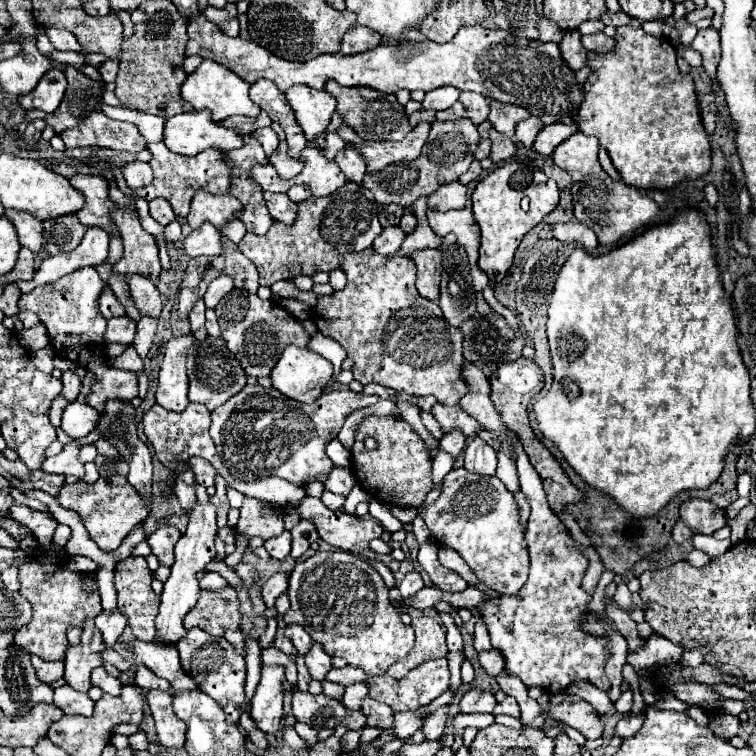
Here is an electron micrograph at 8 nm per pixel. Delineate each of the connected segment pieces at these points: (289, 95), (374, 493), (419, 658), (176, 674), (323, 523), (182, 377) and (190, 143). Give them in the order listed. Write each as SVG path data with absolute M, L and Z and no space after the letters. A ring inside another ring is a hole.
M296 85L296 87L290 87L286 91L286 103L292 107L294 115L296 115L296 121L300 123L304 135L308 141L316 141L318 147L322 147L324 143L324 129L328 127L330 123L330 117L336 109L336 99L332 99L332 95L328 95L326 91L316 91L308 85Z
M366 417L356 431L356 443L352 447L352 471L358 481L358 485L372 497L378 499L384 505L398 505L398 507L420 507L426 493L432 489L432 459L428 455L428 449L424 441L412 431L412 427L406 421L396 421L394 417ZM372 435L378 443L374 451L368 451L364 447L364 437Z
M422 615L418 619L412 619L412 629L416 631L414 647L410 649L410 653L406 655L406 659L402 663L394 663L386 671L394 679L404 679L404 675L408 675L408 671L412 671L414 667L418 667L430 659L440 659L440 657L448 655L446 631L434 617Z
M132 639L128 643L128 647L142 665L146 665L158 677L170 681L174 691L196 689L196 683L184 673L182 665L180 665L178 651L176 651L174 643L160 643L160 641L144 643L140 639Z
M304 497L304 499L300 501L300 505L298 505L298 511L300 511L302 519L312 521L312 523L316 525L320 539L326 541L328 545L332 545L332 547L336 547L336 549L342 549L342 551L348 551L348 553L354 553L354 555L360 555L360 557L366 557L366 559L370 559L370 561L380 561L380 563L384 563L386 567L390 567L392 571L396 571L396 569L400 567L400 563L398 563L392 555L378 555L378 553L374 553L374 551L368 547L370 539L380 537L382 531L384 531L376 521L368 521L368 519L356 517L356 515L348 515L348 513L344 513L344 511L332 511L332 509L328 509L328 507L326 507L320 499L316 499L316 497Z
M192 333L178 335L166 343L166 353L162 359L156 403L168 411L184 411L188 401L188 375L186 375L186 357L188 349L194 343Z
M208 111L178 113L166 119L164 143L172 153L198 155L208 147L230 151L242 147L242 135L234 129L226 129L214 123Z

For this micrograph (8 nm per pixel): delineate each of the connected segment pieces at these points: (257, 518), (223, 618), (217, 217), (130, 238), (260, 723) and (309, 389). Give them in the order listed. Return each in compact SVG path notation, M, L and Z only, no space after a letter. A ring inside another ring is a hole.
M244 495L236 531L246 539L262 537L266 541L270 537L276 537L284 531L284 507L272 501Z
M232 587L218 593L202 591L198 603L184 617L184 627L200 627L214 637L222 637L226 629L240 629L236 591Z
M196 191L186 219L192 229L198 229L202 223L210 221L216 229L222 231L232 219L236 219L238 211L240 211L240 203L230 193L212 195L206 191Z
M116 205L116 209L112 209L112 219L124 239L124 255L112 265L112 269L118 273L146 273L156 283L162 269L156 241L148 231L142 229L136 207Z
M262 665L262 679L250 703L250 715L256 727L264 733L278 733L282 723L284 699L284 669L282 665Z
M288 345L280 361L274 365L270 379L272 385L286 397L312 403L332 377L332 363L310 349Z

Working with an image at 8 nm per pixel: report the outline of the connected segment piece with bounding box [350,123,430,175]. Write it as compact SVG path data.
M430 123L416 125L402 141L362 141L362 143L350 143L360 151L360 155L366 161L368 173L380 173L390 163L400 161L412 161L420 155L422 145L428 139Z

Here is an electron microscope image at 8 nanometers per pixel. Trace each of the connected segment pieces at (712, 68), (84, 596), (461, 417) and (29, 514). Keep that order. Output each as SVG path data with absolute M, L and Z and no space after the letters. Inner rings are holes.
M708 27L698 31L696 39L692 41L692 49L702 55L702 67L710 79L716 79L716 67L720 63L720 37L718 31Z
M38 555L30 557L26 563L18 567L20 579L20 595L24 595L32 605L32 621L20 627L14 635L14 643L26 649L32 655L38 655L44 661L64 659L70 643L66 639L66 629L70 625L82 627L86 619L94 619L102 613L100 593L82 589L82 573L70 571L64 559L54 563L40 563Z
M436 403L436 405L432 407L432 415L436 417L436 421L438 421L438 425L442 427L444 435L446 435L448 431L452 431L452 429L460 429L462 435L470 437L470 435L474 435L476 427L478 427L476 419L472 419L468 413L464 413L458 405L448 407L448 405Z
M14 503L10 507L10 511L6 513L6 517L26 525L38 539L38 543L42 547L48 547L52 543L52 533L58 525L58 521L50 515L50 513L44 513L44 511L34 511L26 505L20 505L20 503Z

